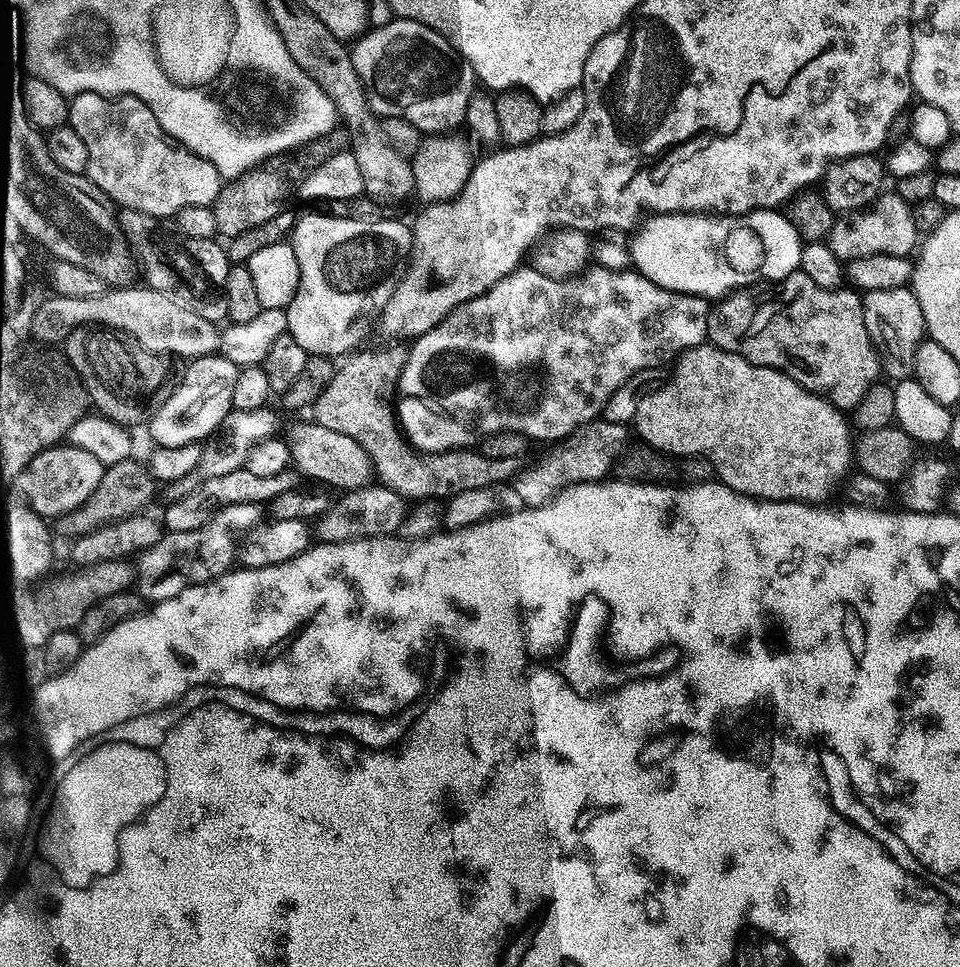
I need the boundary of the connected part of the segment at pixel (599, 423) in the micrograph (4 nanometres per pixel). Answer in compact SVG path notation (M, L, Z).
M603 418L592 420L583 428L572 433L554 454L526 469L515 479L514 487L518 490L525 508L541 508L548 503L556 493L571 484L594 484L603 481L608 472L617 467L628 444L629 429L618 422L610 422Z

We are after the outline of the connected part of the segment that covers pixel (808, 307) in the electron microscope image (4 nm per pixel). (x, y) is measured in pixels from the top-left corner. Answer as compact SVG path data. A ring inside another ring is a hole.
M799 270L790 273L784 280L744 287L721 299L708 314L708 340L715 348L746 358L746 362L785 372L794 378L794 382L841 410L856 409L866 390L881 379L879 364L882 356L864 325L861 293L844 286L823 288Z

